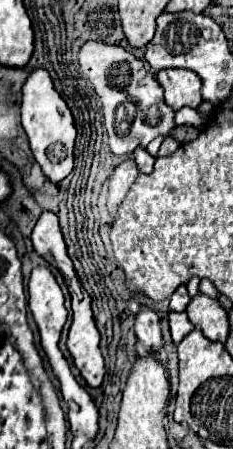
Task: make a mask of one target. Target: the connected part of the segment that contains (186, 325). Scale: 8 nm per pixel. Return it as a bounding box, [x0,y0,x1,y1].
[168,313,194,345]

